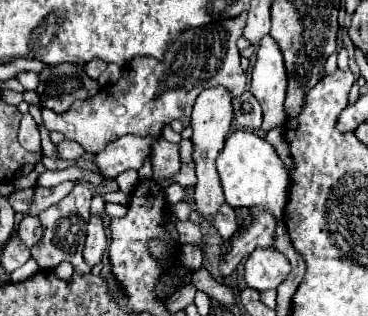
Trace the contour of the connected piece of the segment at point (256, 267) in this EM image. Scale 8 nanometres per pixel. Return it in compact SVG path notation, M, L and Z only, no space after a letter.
M273 248L255 250L245 262L247 286L255 290L277 290L277 286L291 274L291 262Z

